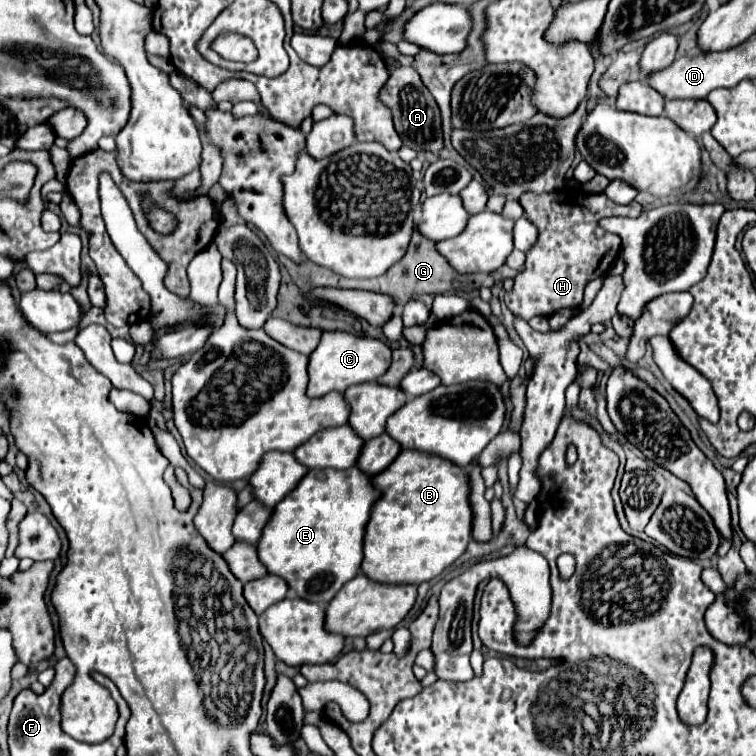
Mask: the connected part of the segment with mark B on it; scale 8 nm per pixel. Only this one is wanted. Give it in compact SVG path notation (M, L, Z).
M403 449L397 459L373 477L381 499L371 511L365 533L363 573L377 583L421 585L455 563L471 541L473 511L469 503L469 473L433 453Z

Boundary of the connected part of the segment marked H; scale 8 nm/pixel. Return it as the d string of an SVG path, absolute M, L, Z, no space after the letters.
M575 187L541 195L525 193L519 201L525 209L525 217L537 225L539 239L537 247L529 251L523 271L517 273L513 291L505 293L505 305L513 315L525 321L537 315L551 317L563 307L577 307L583 301L585 285L595 279L599 271L609 271L605 263L613 264L621 246L621 238L603 231L597 221L603 215L637 217L641 213L641 205L637 201L629 205L617 205L603 193L591 195Z

